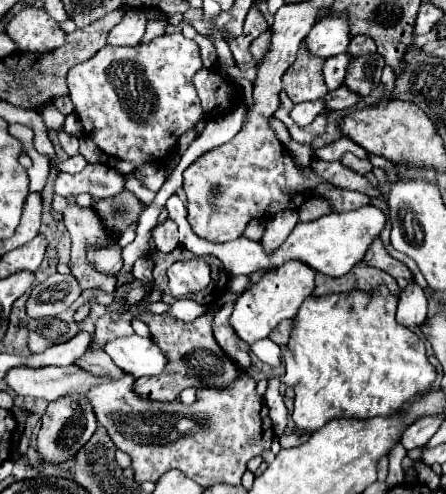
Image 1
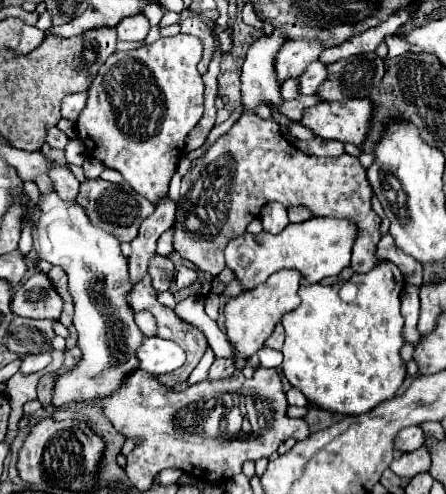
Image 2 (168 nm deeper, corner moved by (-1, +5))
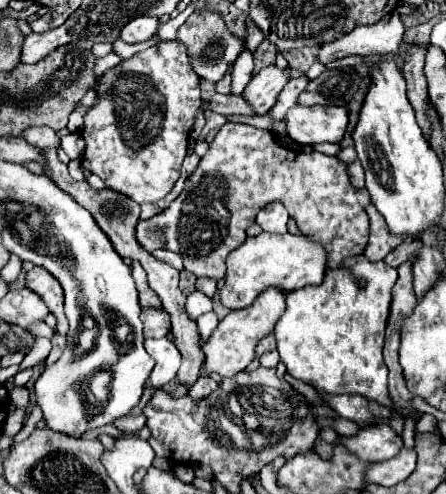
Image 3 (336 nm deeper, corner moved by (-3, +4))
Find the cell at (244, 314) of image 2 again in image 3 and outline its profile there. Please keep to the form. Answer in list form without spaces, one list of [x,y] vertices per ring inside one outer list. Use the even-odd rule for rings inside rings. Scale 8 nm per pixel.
[[[270,288],[270,290],[262,292],[254,300],[252,306],[234,310],[224,320],[220,320],[220,324],[216,326],[212,336],[206,340],[206,344],[202,344],[202,352],[204,352],[202,376],[218,374],[218,376],[226,378],[226,376],[234,376],[234,374],[242,372],[256,358],[256,354],[254,354],[256,344],[274,330],[276,322],[284,314],[284,310],[286,310],[286,292]]]

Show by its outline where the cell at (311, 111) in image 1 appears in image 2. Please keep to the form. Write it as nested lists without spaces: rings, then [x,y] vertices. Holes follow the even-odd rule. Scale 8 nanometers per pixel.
[[[274,29],[272,35],[262,35],[248,47],[242,65],[242,115],[202,157],[192,161],[190,171],[182,177],[174,249],[198,269],[218,275],[226,267],[222,253],[226,243],[246,233],[248,223],[258,217],[266,203],[278,201],[284,207],[304,205],[320,217],[346,217],[356,221],[360,233],[354,243],[350,267],[356,273],[368,273],[380,263],[376,245],[380,241],[382,219],[372,211],[372,187],[358,157],[348,153],[340,157],[306,155],[282,137],[279,124],[256,115],[256,107],[264,103],[270,107],[282,105],[274,59],[286,41],[286,35]]]

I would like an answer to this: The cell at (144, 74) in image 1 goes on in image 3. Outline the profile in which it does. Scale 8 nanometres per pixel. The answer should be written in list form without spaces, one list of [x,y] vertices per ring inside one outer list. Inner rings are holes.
[[[160,42],[158,46],[146,48],[122,64],[110,68],[102,76],[98,102],[84,116],[82,136],[86,140],[86,154],[82,166],[92,174],[100,176],[106,188],[132,198],[134,202],[156,202],[164,198],[180,176],[180,166],[188,148],[188,132],[194,124],[200,100],[200,78],[192,72],[190,58],[182,42]]]

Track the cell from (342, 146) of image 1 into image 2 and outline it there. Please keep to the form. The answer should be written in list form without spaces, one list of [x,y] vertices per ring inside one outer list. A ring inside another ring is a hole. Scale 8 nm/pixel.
[[[289,125],[288,131],[290,135],[293,137],[296,137],[296,139],[302,140],[302,141],[312,141],[316,135],[310,131],[310,129],[304,129],[302,125]]]

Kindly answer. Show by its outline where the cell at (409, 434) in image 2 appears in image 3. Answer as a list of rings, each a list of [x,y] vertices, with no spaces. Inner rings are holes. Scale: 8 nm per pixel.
[[[376,424],[362,428],[354,436],[340,436],[338,444],[362,462],[378,462],[396,456],[402,448],[402,438],[390,426]]]

